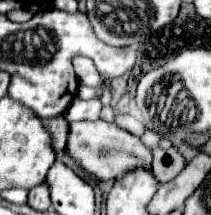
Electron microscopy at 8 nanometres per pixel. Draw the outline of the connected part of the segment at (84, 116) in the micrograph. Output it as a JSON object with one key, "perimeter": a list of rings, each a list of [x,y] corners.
{"perimeter":[[[75,99],[71,103],[71,109],[67,109],[65,119],[69,123],[75,121],[97,121],[101,113],[101,101],[99,99],[91,99],[91,101],[83,101],[83,99]]]}

